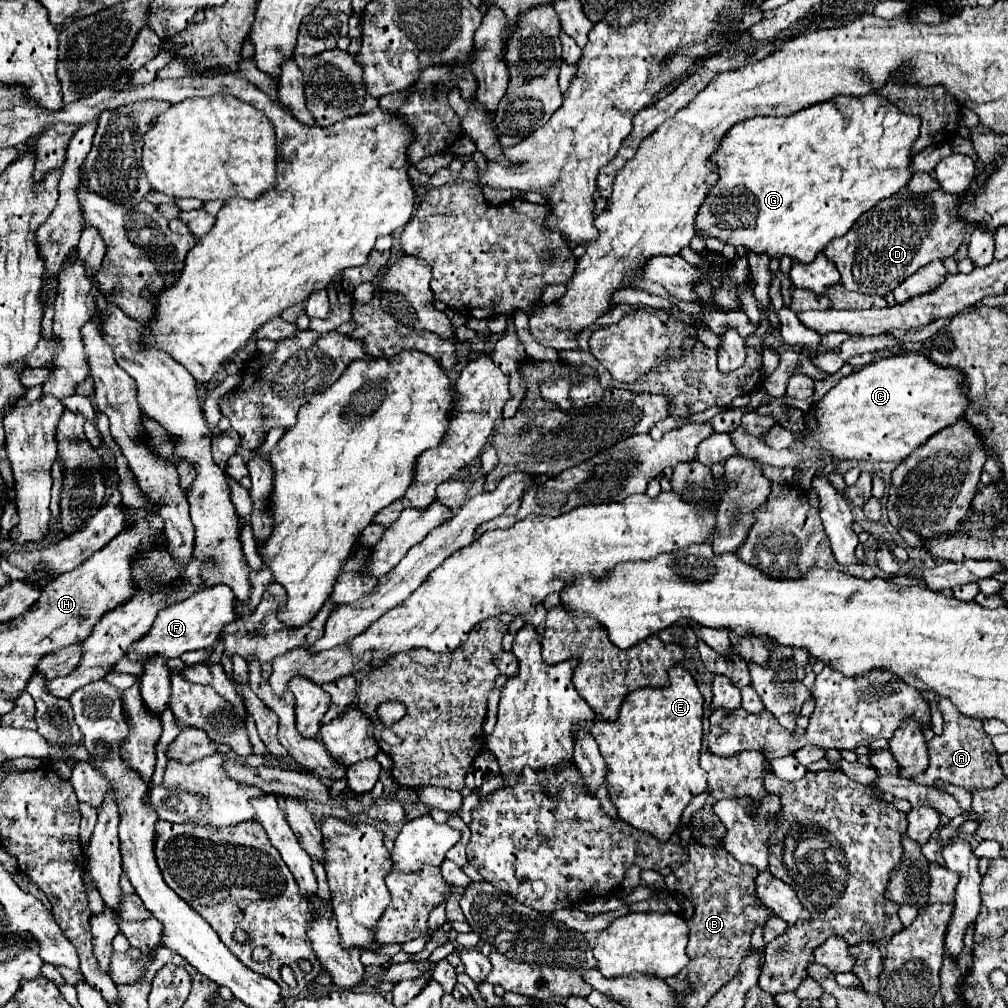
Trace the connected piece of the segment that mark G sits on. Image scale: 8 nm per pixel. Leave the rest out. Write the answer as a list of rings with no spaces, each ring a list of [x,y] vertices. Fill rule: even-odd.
[[[869,92],[861,98],[833,98],[789,118],[749,118],[725,134],[711,162],[719,168],[717,184],[707,192],[697,218],[695,230],[705,238],[717,238],[735,248],[743,246],[755,254],[789,256],[807,264],[833,238],[845,236],[857,218],[873,208],[879,200],[897,194],[911,178],[911,144],[919,136],[919,118],[903,114],[893,104],[879,104],[881,96]]]

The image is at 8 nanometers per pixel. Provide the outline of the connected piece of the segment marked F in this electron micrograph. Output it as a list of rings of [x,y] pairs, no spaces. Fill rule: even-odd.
[[[213,586],[213,590],[203,588],[195,594],[191,594],[187,600],[175,602],[175,604],[159,610],[151,630],[143,638],[133,642],[125,650],[125,656],[133,662],[145,662],[153,656],[161,656],[165,660],[171,660],[171,658],[179,658],[181,654],[191,652],[191,650],[211,648],[217,642],[223,626],[229,624],[233,618],[235,618],[233,592],[227,586]]]

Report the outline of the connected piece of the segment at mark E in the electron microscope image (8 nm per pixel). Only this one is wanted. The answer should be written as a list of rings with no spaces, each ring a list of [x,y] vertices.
[[[673,666],[667,688],[645,688],[629,694],[617,722],[597,718],[593,738],[607,764],[605,784],[619,818],[667,842],[691,798],[707,788],[707,774],[699,766],[703,696],[693,676],[685,668]]]

